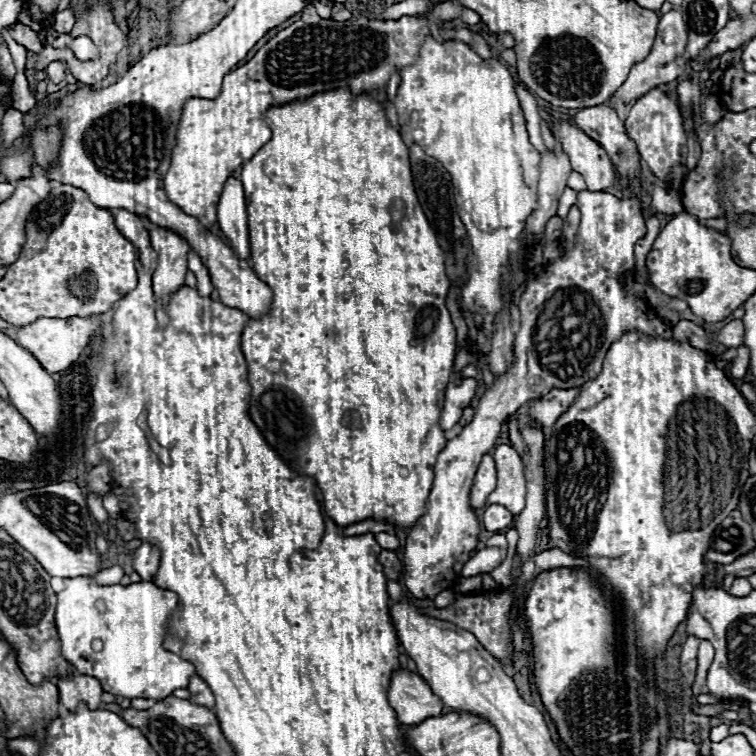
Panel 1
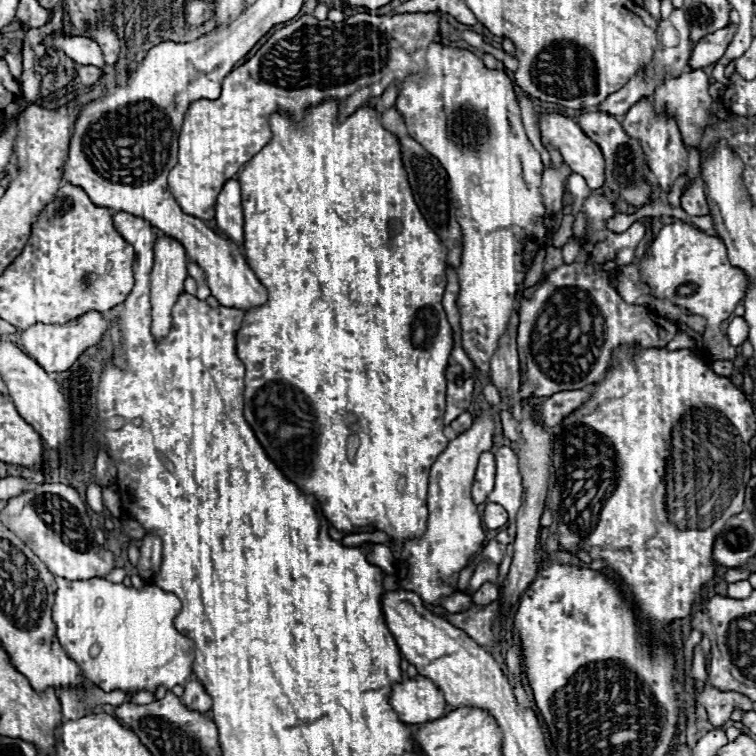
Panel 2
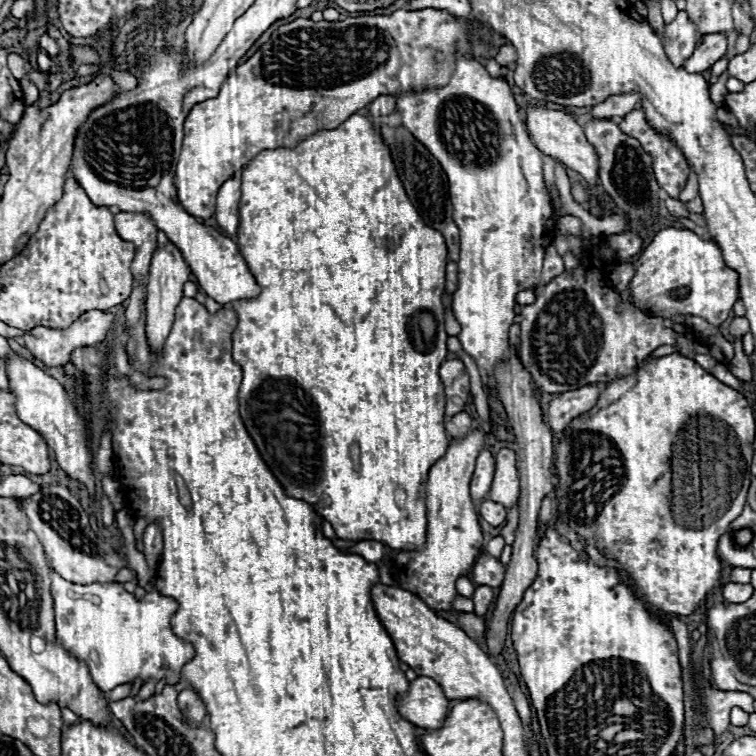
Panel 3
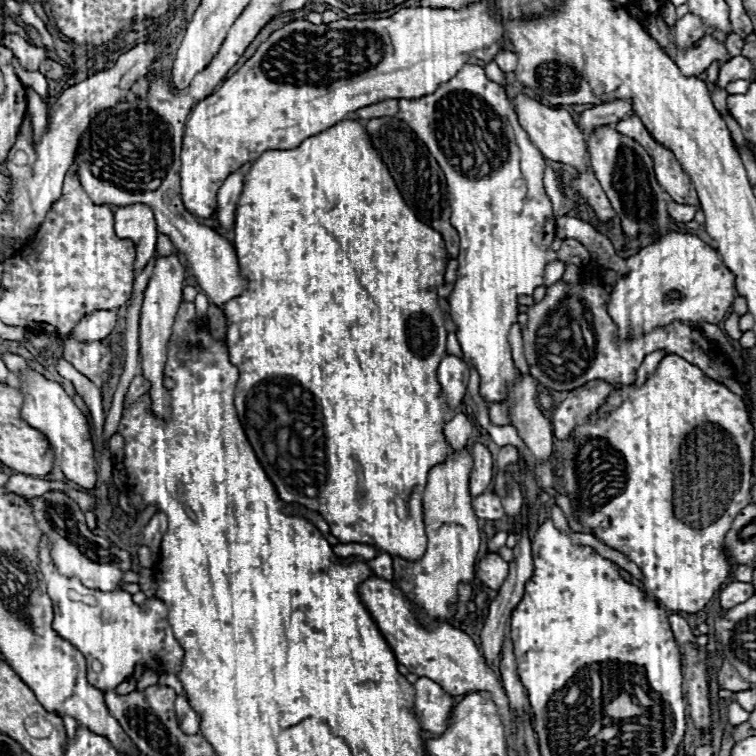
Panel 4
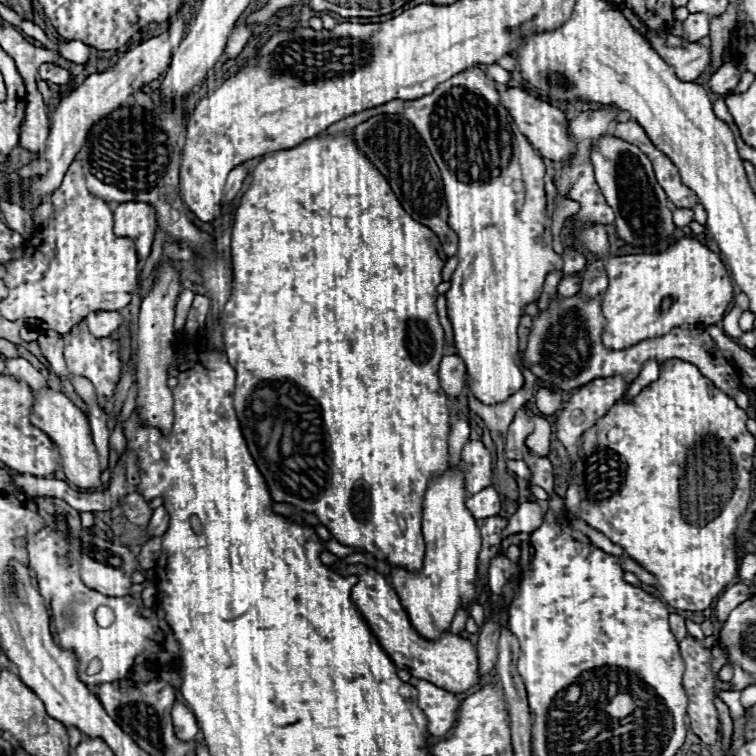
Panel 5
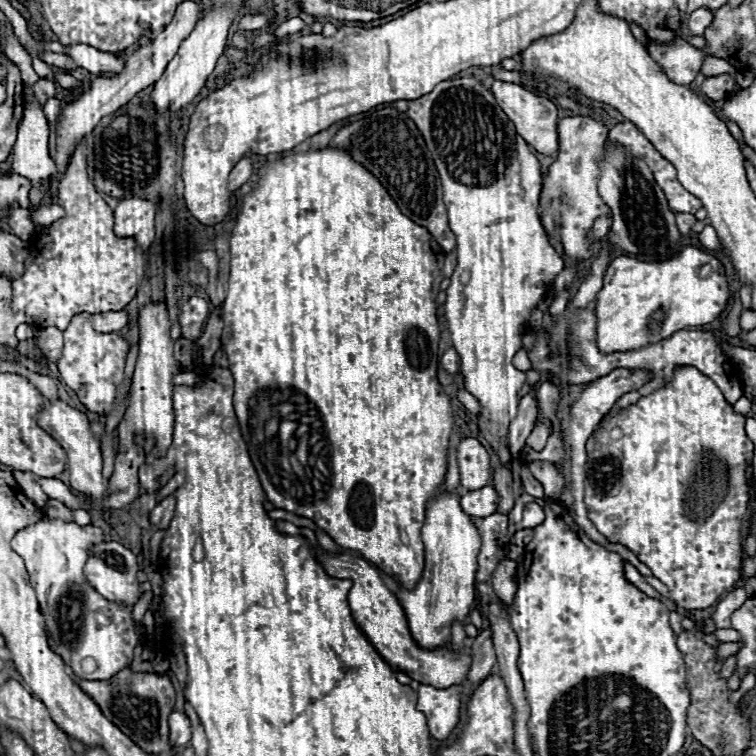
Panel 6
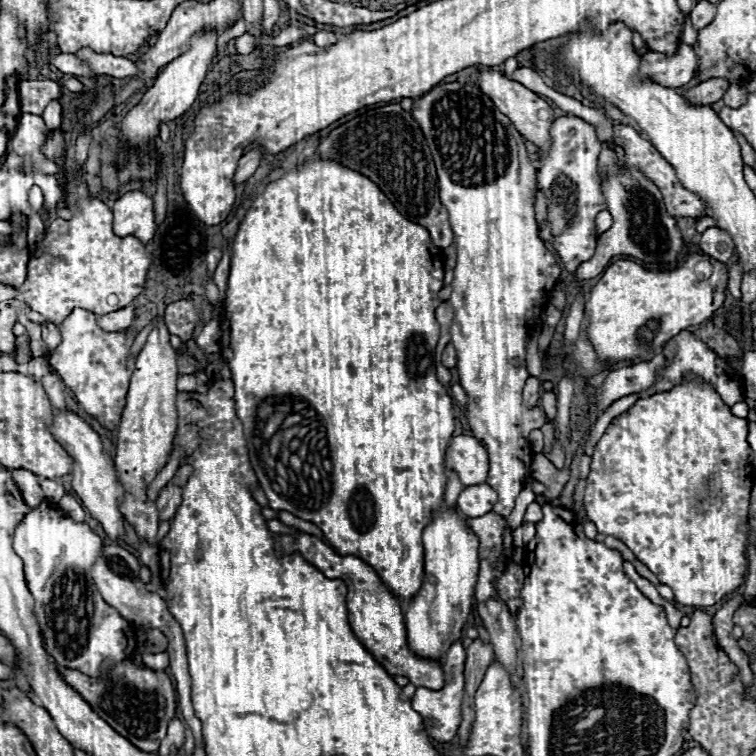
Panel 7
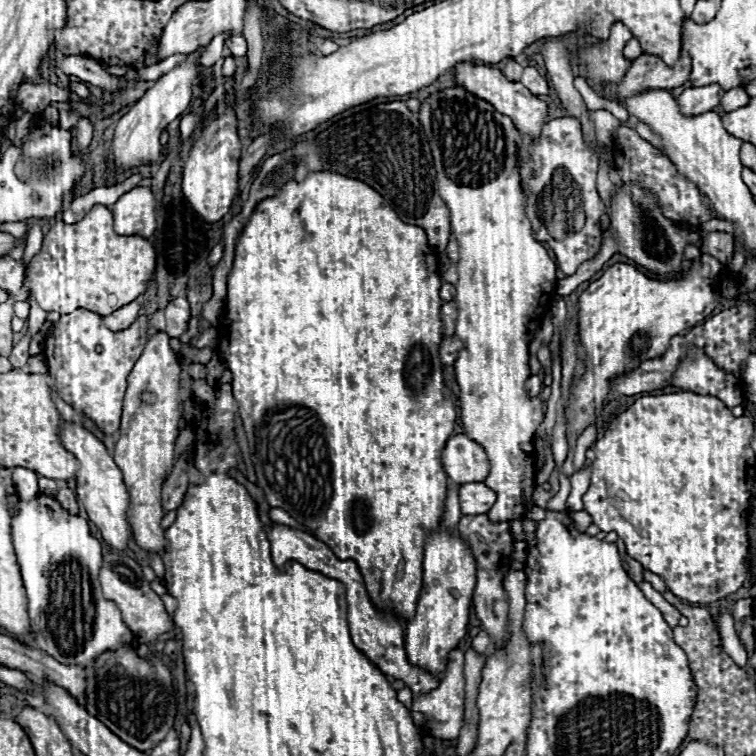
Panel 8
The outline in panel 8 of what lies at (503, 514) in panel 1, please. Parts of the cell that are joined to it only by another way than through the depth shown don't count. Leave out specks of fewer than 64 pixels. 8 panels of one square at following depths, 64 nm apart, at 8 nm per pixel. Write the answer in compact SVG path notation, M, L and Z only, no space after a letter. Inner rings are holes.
M482 482L460 486L460 510L464 516L486 514L496 502L496 494Z

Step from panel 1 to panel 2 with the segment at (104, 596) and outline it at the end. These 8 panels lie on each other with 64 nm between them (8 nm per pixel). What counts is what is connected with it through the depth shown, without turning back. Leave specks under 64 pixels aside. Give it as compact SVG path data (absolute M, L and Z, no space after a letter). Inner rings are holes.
M56 578L56 604L54 604L54 622L58 626L58 640L66 654L80 666L82 674L100 686L104 692L122 690L126 694L136 694L148 690L156 694L158 686L172 690L174 686L186 684L192 676L192 644L174 628L174 616L178 614L180 600L178 596L164 592L154 584L144 584L140 590L124 584L112 584L102 578L94 578L94 582L68 582L66 578ZM92 646L100 646L100 654L92 656Z

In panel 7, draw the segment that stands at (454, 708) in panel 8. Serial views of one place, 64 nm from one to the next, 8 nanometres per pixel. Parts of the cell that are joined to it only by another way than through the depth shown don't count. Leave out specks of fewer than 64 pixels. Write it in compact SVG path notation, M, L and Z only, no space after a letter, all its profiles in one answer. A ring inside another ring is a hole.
M456 640L448 654L446 654L446 686L442 690L430 690L430 688L418 688L414 698L412 698L412 708L416 712L422 714L424 718L424 724L426 724L426 730L428 734L438 740L438 742L448 742L456 736L458 732L458 726L460 726L460 704L462 704L462 690L464 690L464 676L462 676L462 670L464 670L464 660L466 660L466 650L462 646L460 640Z

